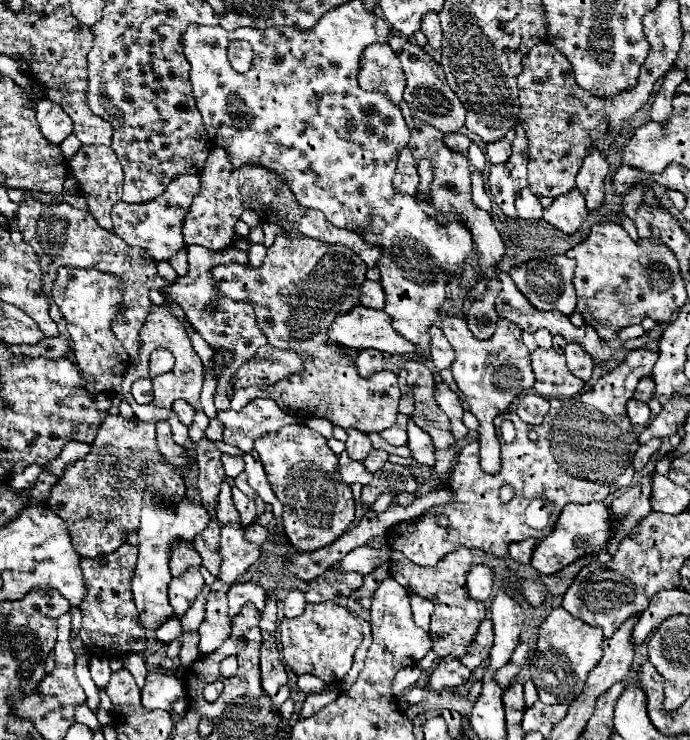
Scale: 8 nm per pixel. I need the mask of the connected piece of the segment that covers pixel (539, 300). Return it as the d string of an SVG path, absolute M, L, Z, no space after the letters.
M553 255L553 257L537 257L525 261L509 271L511 279L517 283L517 289L537 307L537 309L557 309L563 315L571 315L577 307L577 295L573 287L573 269L575 261L567 255Z

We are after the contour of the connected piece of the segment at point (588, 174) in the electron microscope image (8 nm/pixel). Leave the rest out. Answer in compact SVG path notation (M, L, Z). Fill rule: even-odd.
M593 141L591 149L589 149L581 169L579 169L579 175L577 175L577 189L583 193L587 207L591 211L603 203L603 193L605 193L603 181L605 181L607 173L609 173L607 155L603 155L599 151L597 143Z

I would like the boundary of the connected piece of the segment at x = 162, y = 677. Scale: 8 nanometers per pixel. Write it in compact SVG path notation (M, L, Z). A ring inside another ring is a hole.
M155 673L147 675L147 683L141 691L141 701L145 709L165 709L171 711L171 703L179 697L185 697L183 681L175 675Z

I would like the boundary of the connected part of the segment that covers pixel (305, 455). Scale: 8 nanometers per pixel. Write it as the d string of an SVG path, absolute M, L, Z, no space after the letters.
M287 425L277 433L257 439L259 453L267 479L283 503L283 527L289 541L299 551L313 551L331 545L337 535L355 519L355 501L351 487L341 481L337 455L327 447L327 439L307 425Z

